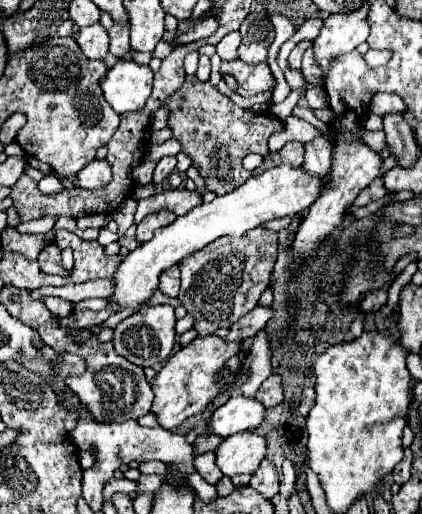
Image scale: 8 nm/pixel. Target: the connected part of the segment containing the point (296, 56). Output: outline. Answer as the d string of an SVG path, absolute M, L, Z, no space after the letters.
M301 41L301 43L291 51L291 55L289 55L289 63L291 63L291 67L295 67L295 69L299 69L299 67L301 67L303 51L305 51L305 49L309 49L309 47L311 47L311 41Z

